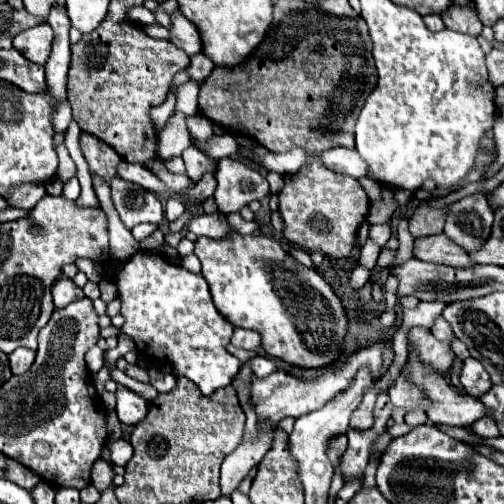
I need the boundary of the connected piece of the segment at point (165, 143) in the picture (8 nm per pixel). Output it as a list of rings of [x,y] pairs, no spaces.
[[[174,111],[162,131],[158,133],[158,153],[162,159],[170,159],[180,155],[186,147],[190,147],[190,133],[186,129],[186,113]]]

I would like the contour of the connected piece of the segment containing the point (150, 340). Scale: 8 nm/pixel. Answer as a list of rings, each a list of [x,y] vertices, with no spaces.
[[[138,251],[120,261],[112,283],[118,287],[118,299],[122,303],[120,315],[126,319],[120,331],[134,339],[144,359],[168,361],[176,377],[190,379],[206,395],[232,383],[242,365],[226,349],[234,325],[216,309],[202,275],[170,263],[160,253]]]

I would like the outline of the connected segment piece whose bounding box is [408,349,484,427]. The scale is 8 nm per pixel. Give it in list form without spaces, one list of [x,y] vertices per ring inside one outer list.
[[[410,349],[408,371],[408,379],[418,385],[434,403],[434,407],[428,411],[430,422],[470,427],[484,415],[484,405],[476,397],[470,397],[466,393],[460,395],[458,391],[454,391],[440,373],[428,369],[418,359],[416,349]]]

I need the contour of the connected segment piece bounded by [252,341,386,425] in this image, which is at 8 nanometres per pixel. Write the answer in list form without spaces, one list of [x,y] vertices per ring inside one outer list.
[[[378,341],[370,347],[364,347],[356,353],[350,355],[348,361],[344,361],[338,369],[330,371],[330,373],[324,373],[324,375],[318,375],[314,379],[298,379],[286,371],[278,371],[278,373],[272,373],[270,377],[266,379],[252,379],[252,403],[256,407],[256,413],[258,417],[266,419],[266,421],[272,421],[274,425],[284,419],[284,417],[302,417],[306,413],[312,413],[316,409],[320,409],[326,401],[330,401],[334,395],[338,395],[340,391],[348,389],[358,373],[360,367],[368,367],[370,369],[370,375],[374,379],[378,379],[382,375],[382,355],[384,355],[384,349],[386,349],[386,341]]]

